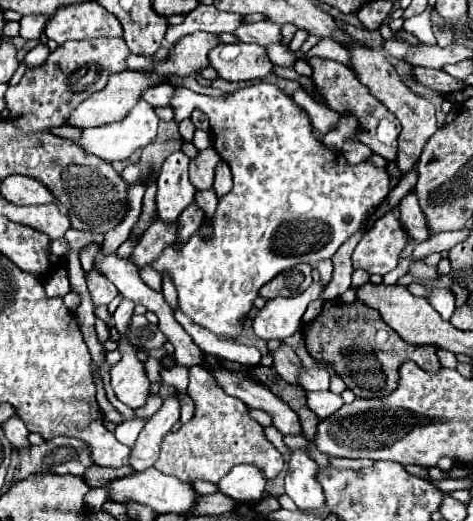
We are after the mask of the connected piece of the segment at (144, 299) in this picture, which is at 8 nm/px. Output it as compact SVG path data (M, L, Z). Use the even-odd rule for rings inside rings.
M96 255L96 267L116 285L116 289L122 293L124 299L130 299L138 305L144 305L148 311L154 311L158 315L158 326L163 331L172 330L175 325L174 313L164 301L162 293L152 291L138 275L136 267L128 263L128 259L120 259L116 255Z

